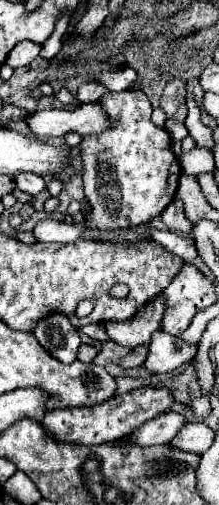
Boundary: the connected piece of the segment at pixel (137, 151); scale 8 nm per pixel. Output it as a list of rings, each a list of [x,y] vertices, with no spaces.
[[[131,89],[121,93],[107,93],[97,101],[97,105],[105,111],[113,127],[97,135],[85,135],[79,145],[79,155],[83,159],[83,187],[85,187],[85,197],[91,203],[91,219],[79,224],[43,219],[33,229],[33,235],[37,237],[37,241],[69,243],[69,241],[75,241],[83,233],[85,227],[109,231],[109,229],[119,229],[129,225],[141,225],[157,217],[175,199],[175,191],[181,177],[181,165],[179,165],[179,159],[171,151],[171,137],[165,131],[165,127],[157,127],[151,121],[153,109],[147,95],[143,91],[131,91]]]

